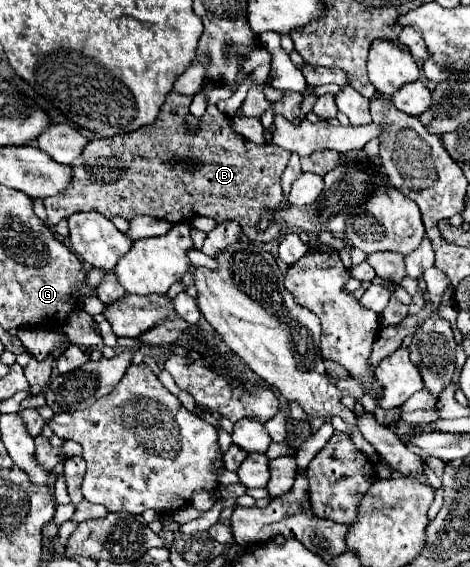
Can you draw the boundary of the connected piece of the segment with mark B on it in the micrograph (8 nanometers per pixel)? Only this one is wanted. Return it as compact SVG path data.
M172 91L152 125L140 127L132 133L90 141L88 147L84 147L80 159L70 165L72 183L68 183L68 187L60 195L44 199L48 221L56 225L60 219L66 219L80 211L98 211L106 215L106 219L124 217L126 221L134 219L136 215L150 215L172 223L190 221L192 217L204 215L212 217L216 223L222 223L224 219L238 221L250 241L274 241L280 235L282 227L272 223L266 231L258 231L258 219L264 209L276 211L280 207L280 201L284 197L280 177L284 173L284 167L288 165L290 153L272 145L254 145L232 129L232 119L220 113L216 105L208 105L200 129L196 133L190 133L184 125L190 103L192 97Z

